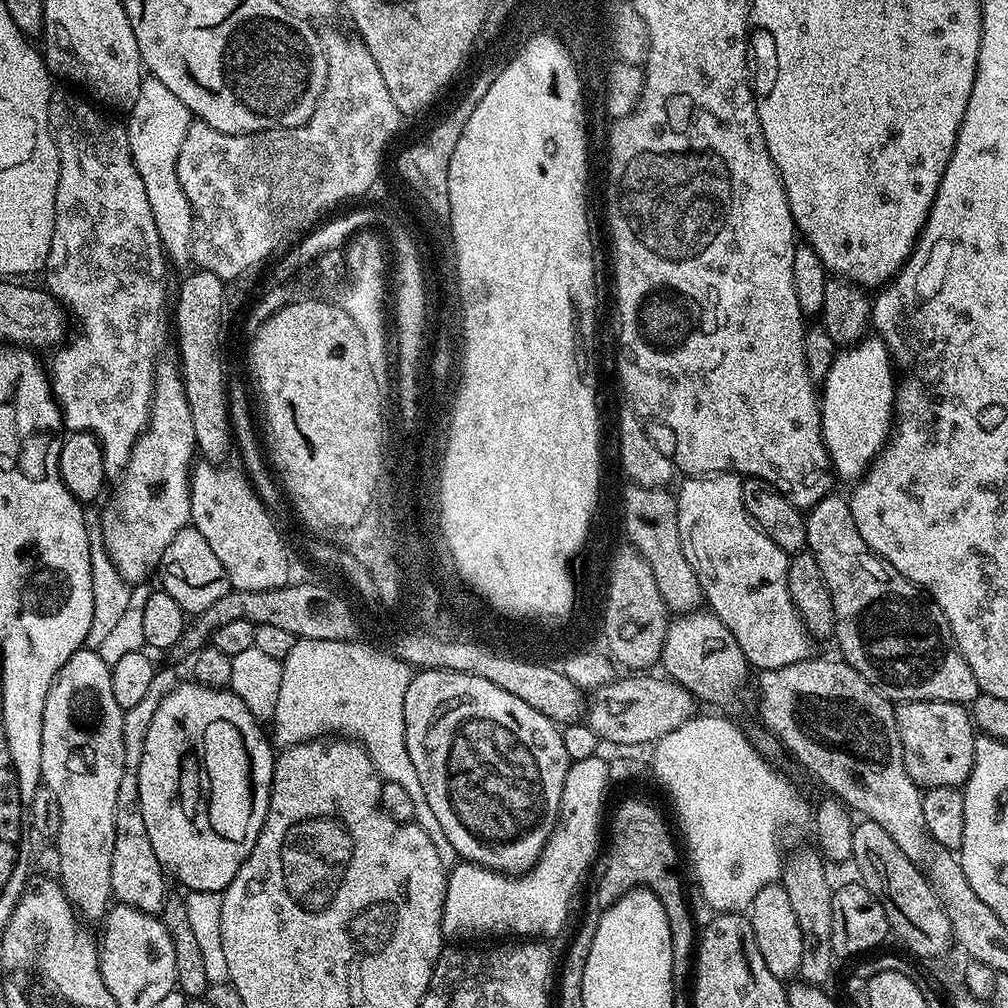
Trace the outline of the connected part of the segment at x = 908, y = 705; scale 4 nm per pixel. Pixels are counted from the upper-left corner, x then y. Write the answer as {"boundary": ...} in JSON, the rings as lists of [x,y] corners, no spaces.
{"boundary":[[[905,700],[895,705],[895,712],[906,774],[921,790],[934,786],[960,788],[970,780],[970,770],[978,764],[978,732],[965,705],[941,700]]]}

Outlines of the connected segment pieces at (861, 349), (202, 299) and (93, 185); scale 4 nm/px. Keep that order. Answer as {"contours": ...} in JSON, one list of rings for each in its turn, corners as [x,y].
{"contours":[[[[865,338],[847,350],[837,351],[818,399],[822,438],[832,471],[839,479],[859,481],[887,444],[894,427],[896,382],[892,356],[879,338]]],[[[192,270],[192,273],[189,274],[188,277],[185,278],[184,281],[180,284],[180,293],[175,293],[174,296],[174,304],[176,300],[176,348],[175,351],[178,353],[178,363],[180,365],[180,377],[182,378],[184,382],[184,389],[186,390],[186,402],[190,402],[190,418],[194,421],[194,438],[196,439],[196,450],[197,453],[207,463],[210,464],[219,464],[223,465],[225,463],[224,460],[227,458],[228,455],[231,454],[231,452],[234,452],[234,433],[232,430],[232,417],[230,415],[230,405],[229,405],[229,385],[226,383],[226,377],[221,374],[220,372],[220,364],[217,363],[217,345],[221,341],[217,329],[220,326],[220,323],[218,321],[218,317],[222,315],[224,311],[226,311],[226,284],[225,281],[220,280],[218,277],[216,277],[214,274],[210,274],[209,272],[203,271],[203,270]]],[[[60,90],[53,91],[52,101],[48,103],[48,125],[58,150],[60,173],[54,238],[42,269],[42,284],[81,324],[76,340],[61,343],[52,356],[52,364],[50,360],[52,395],[60,406],[63,427],[68,432],[89,432],[95,436],[102,446],[106,474],[116,478],[128,465],[138,438],[148,426],[156,361],[164,344],[164,303],[167,300],[169,303],[170,292],[168,296],[168,284],[164,281],[168,276],[164,245],[154,222],[154,210],[150,210],[146,186],[132,157],[127,127],[121,121],[119,124],[103,116],[95,108],[97,105],[92,104],[72,92]]]]}

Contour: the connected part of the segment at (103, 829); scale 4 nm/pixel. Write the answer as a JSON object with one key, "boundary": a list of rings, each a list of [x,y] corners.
{"boundary":[[[88,647],[79,648],[66,662],[66,666],[62,666],[62,670],[58,670],[58,674],[46,694],[44,709],[42,710],[42,762],[40,763],[40,778],[43,787],[50,789],[56,795],[56,805],[58,806],[60,825],[54,829],[54,837],[56,836],[56,856],[60,859],[58,883],[63,888],[64,893],[68,895],[69,900],[71,900],[72,907],[76,909],[77,913],[85,921],[87,921],[86,919],[97,919],[96,921],[99,921],[107,913],[114,900],[112,887],[110,886],[110,858],[114,858],[114,838],[116,837],[114,818],[118,810],[118,786],[122,782],[126,771],[126,746],[122,742],[124,708],[118,706],[118,702],[114,698],[114,690],[110,683],[111,673],[112,665],[104,662],[96,650]]]}

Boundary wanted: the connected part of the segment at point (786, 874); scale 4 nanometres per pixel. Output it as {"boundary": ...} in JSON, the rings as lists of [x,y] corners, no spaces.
{"boundary":[[[810,850],[800,851],[795,858],[788,859],[781,869],[780,883],[790,899],[795,920],[802,930],[802,962],[799,975],[805,983],[822,986],[830,976],[832,962],[836,960],[833,950],[833,885],[830,886],[826,874],[825,861],[820,854]]]}

